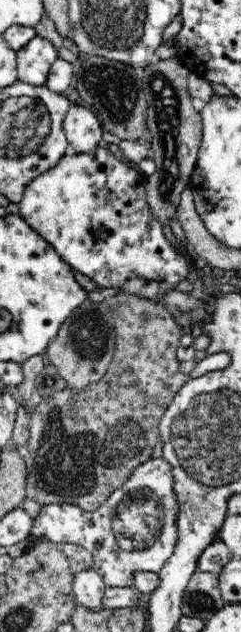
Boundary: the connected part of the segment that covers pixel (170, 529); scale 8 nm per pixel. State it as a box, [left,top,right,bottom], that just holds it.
[31,457,179,587]

